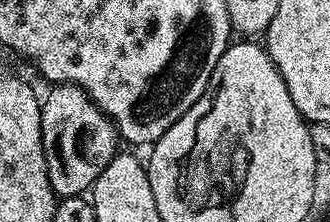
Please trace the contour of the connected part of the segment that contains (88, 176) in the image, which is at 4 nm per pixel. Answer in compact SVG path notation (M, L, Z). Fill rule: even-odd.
M60 83L49 88L42 104L42 144L48 177L58 197L82 197L93 188L96 177L119 154L120 136L113 121L87 97L82 88Z

